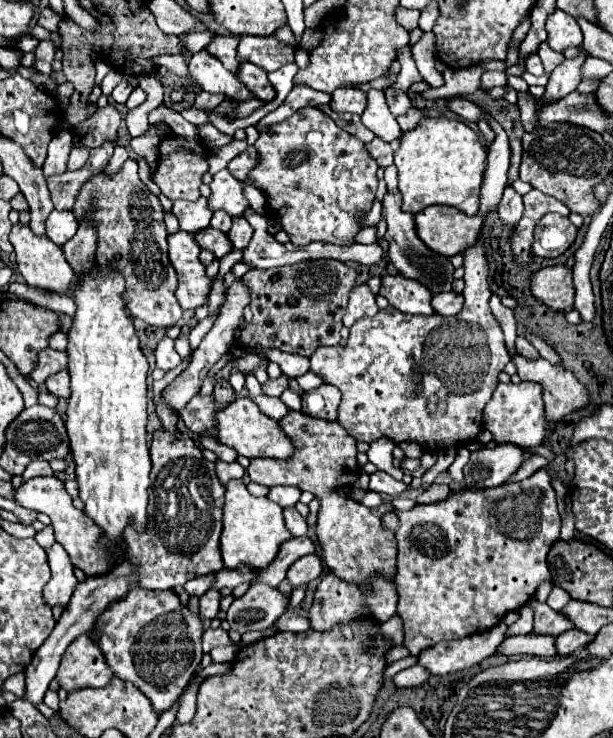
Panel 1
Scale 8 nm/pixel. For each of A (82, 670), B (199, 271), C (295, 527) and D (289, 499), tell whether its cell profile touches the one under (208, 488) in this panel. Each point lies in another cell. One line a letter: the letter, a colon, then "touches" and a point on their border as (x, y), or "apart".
A: touches (65, 650)
B: apart
C: apart
D: apart

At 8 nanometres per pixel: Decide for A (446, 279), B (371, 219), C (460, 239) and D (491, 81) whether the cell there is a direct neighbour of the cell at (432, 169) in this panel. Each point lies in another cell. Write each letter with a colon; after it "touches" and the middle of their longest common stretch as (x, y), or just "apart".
A: touches (401, 205)
B: apart
C: touches (448, 206)
D: apart

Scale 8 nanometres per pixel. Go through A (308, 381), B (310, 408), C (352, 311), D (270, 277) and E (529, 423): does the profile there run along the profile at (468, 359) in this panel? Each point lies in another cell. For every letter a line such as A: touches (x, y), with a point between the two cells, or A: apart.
A: touches (317, 375)
B: touches (340, 396)
C: touches (364, 317)
D: touches (323, 345)
E: touches (485, 405)

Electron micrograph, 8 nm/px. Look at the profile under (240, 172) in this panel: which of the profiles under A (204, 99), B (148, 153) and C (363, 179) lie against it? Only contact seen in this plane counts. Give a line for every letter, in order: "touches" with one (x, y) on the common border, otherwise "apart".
A: apart
B: apart
C: touches (255, 166)

